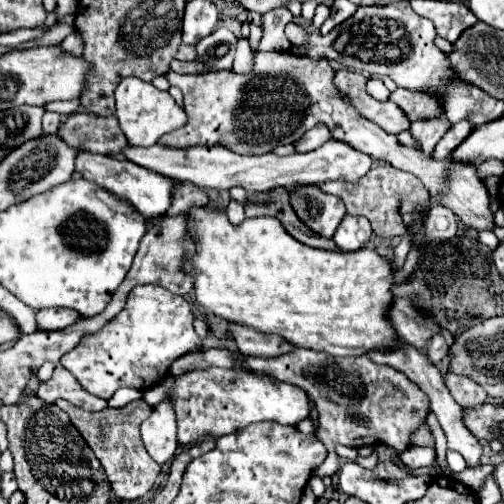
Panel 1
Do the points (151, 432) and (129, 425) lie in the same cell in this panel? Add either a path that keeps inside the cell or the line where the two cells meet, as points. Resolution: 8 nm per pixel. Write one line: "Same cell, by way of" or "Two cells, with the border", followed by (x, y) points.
Two cells, with the border (152, 408), (153, 412), (150, 414), (150, 417), (146, 418), (140, 426), (141, 437), (146, 450), (148, 450), (148, 454), (161, 465)

